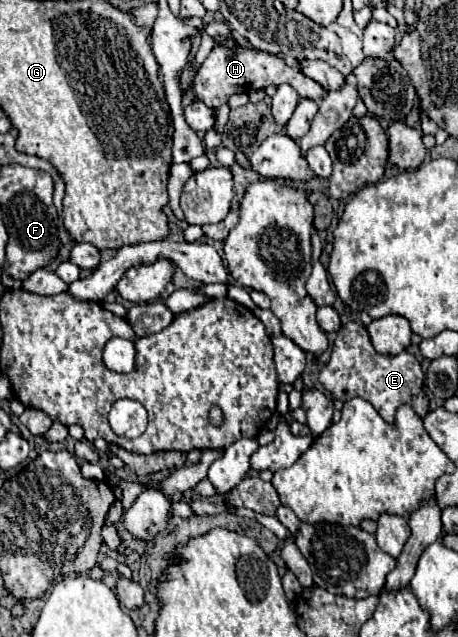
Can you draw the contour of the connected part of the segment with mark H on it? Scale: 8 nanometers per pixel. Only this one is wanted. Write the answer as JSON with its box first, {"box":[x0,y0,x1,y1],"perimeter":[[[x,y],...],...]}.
{"box":[195,40,327,108],"perimeter":[[[225,40],[221,44],[213,46],[211,54],[205,58],[199,72],[195,74],[195,96],[197,96],[197,100],[205,102],[207,106],[219,108],[221,104],[225,104],[229,100],[229,96],[233,96],[237,92],[249,92],[249,88],[261,90],[267,86],[279,86],[283,82],[293,86],[297,90],[297,94],[303,98],[319,100],[327,94],[327,90],[323,90],[317,82],[313,82],[301,70],[287,66],[279,56],[267,54],[261,50],[253,50],[253,48],[245,48],[237,40]]]}

